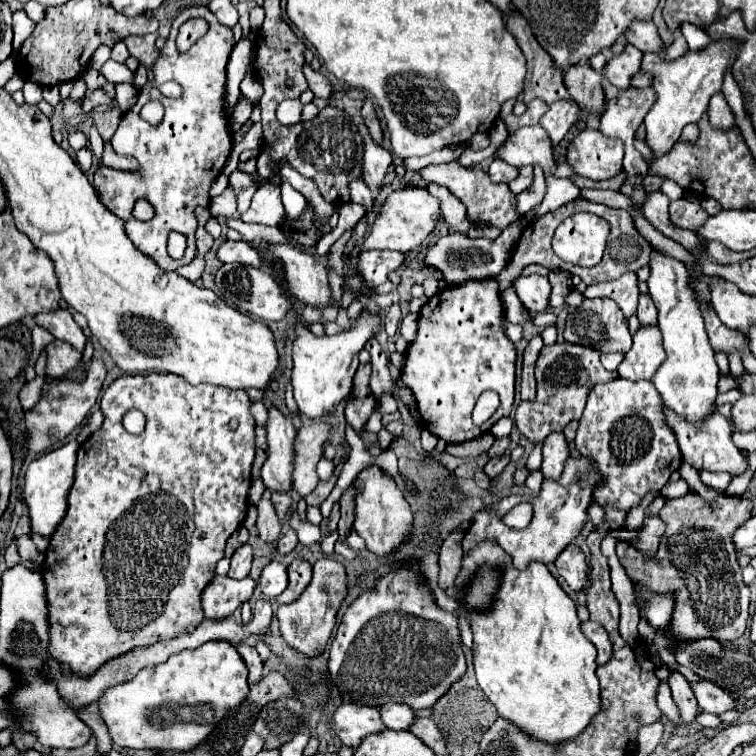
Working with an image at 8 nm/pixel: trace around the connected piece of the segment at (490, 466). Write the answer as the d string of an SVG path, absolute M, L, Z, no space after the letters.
M503 454L503 456L499 456L499 458L491 458L491 460L485 464L483 472L485 472L489 478L495 478L495 476L501 474L501 470L503 470L507 464L509 464L509 456Z

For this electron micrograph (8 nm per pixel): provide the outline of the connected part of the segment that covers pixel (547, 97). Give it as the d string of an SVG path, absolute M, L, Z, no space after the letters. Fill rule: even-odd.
M513 8L511 16L507 16L507 30L517 38L519 46L527 58L523 102L527 104L533 98L541 98L547 104L553 104L555 100L569 98L569 92L563 86L563 72L553 68L551 56L539 46L527 20L523 20L523 16L517 8Z

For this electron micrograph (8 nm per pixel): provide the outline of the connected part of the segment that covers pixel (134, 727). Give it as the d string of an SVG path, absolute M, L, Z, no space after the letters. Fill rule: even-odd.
M215 640L207 642L195 650L183 650L173 656L169 656L167 662L161 662L155 668L143 668L133 680L125 684L117 684L109 688L99 698L99 712L105 720L109 734L113 742L121 748L151 748L151 750L175 750L175 752L191 752L197 746L207 740L207 736L215 730L215 726L223 720L223 716L239 706L249 692L247 684L247 664L243 664L243 658L239 656L237 648L233 644L227 644L227 640ZM163 706L169 708L171 718L163 716Z

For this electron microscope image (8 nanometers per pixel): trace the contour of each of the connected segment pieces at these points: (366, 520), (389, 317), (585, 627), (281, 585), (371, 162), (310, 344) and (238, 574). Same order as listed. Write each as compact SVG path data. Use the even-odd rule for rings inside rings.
M367 466L359 472L355 480L355 524L353 528L357 534L365 540L367 550L383 556L395 550L409 534L413 526L411 508L403 496L403 492L397 488L395 480L387 476L379 466Z
M393 304L391 310L385 314L383 318L383 326L385 326L385 332L387 336L393 336L397 330L399 330L399 322L401 322L401 310L399 310L399 304Z
M587 620L587 622L581 624L581 632L583 632L585 638L587 638L589 642L593 642L593 646L597 648L597 658L595 658L595 662L597 662L597 664L605 664L605 662L611 658L611 652L613 652L611 640L609 640L605 628L603 628L601 624L595 624L593 620Z
M269 562L259 578L259 588L267 598L279 596L287 588L287 568L281 562Z
M365 138L365 156L363 156L363 182L371 188L373 194L383 190L383 178L391 166L389 150L377 146L371 138Z
M363 310L363 314L359 316L357 324L351 330L335 336L321 336L321 338L311 334L311 330L299 318L299 312L295 312L295 316L297 316L297 324L295 324L293 372L291 372L293 396L299 406L299 412L303 412L309 418L321 418L329 414L351 392L353 374L359 366L357 354L365 346L365 342L377 334L379 316Z
M243 544L241 548L235 550L235 554L231 558L229 576L235 580L247 578L249 570L251 570L251 562L253 562L253 548L251 548L251 544Z

